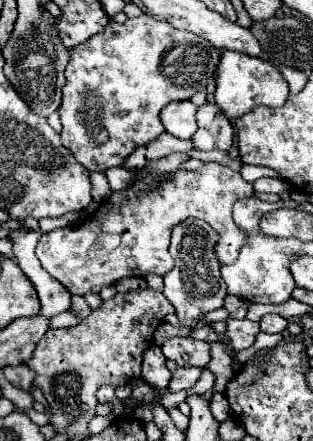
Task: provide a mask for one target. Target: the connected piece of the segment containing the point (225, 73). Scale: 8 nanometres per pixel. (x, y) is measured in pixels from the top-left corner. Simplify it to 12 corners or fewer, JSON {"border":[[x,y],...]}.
{"border":[[225,51],[215,103],[227,117],[289,95],[273,63]]}

